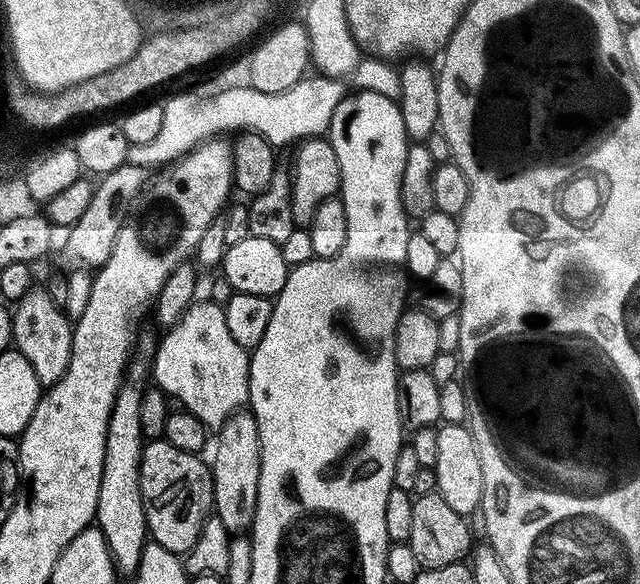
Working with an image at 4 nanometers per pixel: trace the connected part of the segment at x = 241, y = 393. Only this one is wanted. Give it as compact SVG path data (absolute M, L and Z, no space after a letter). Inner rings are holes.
M195 300L184 315L165 332L166 338L154 353L154 381L162 393L175 397L185 412L196 415L207 427L220 427L227 417L239 412L247 404L250 395L250 353L228 331L226 310L214 301Z

